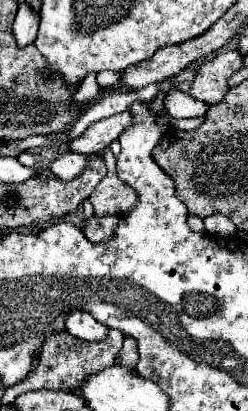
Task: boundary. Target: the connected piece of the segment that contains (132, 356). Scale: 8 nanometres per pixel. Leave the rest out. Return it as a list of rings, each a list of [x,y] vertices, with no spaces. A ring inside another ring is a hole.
[[[126,336],[124,340],[124,348],[118,352],[118,358],[116,358],[116,366],[124,366],[124,368],[134,368],[134,364],[138,362],[138,350],[134,348],[134,340],[130,340]]]

